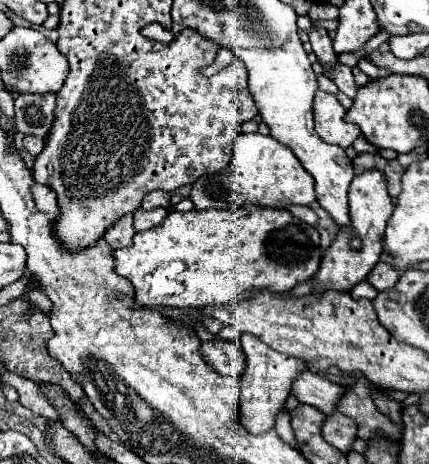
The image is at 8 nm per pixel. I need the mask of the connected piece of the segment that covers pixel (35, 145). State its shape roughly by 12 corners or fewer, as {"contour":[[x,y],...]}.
{"contour":[[24,137],[24,149],[38,155],[44,147],[42,137]]}

